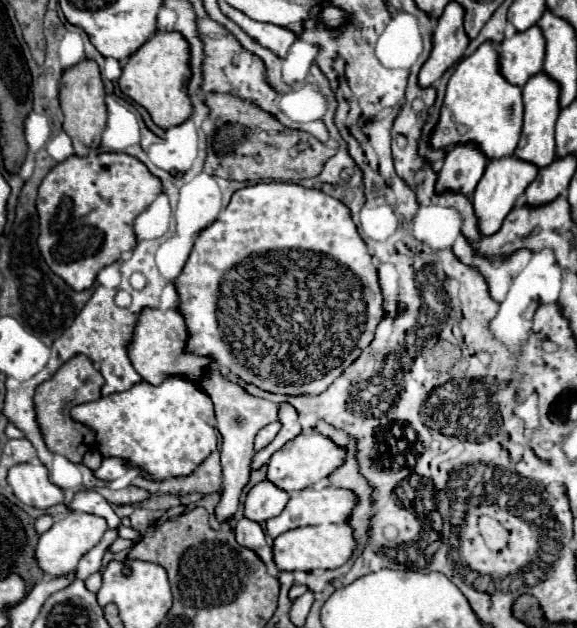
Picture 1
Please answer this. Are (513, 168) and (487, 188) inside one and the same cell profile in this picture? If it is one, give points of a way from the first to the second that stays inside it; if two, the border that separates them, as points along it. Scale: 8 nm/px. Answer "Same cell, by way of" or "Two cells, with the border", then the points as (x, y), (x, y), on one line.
Same cell, by way of (494, 169)

